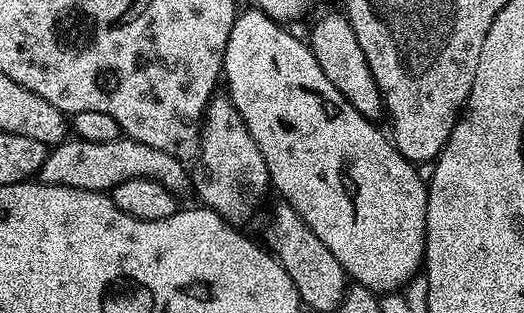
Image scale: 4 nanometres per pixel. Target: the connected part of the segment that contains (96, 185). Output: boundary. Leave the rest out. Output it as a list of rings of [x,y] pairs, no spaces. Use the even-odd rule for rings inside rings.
[[[121,135],[110,143],[90,143],[79,139],[69,139],[60,145],[51,146],[46,159],[40,165],[39,180],[46,185],[65,185],[75,189],[85,189],[102,193],[118,187],[118,183],[126,183],[126,179],[150,179],[172,193],[183,195],[190,189],[190,173],[185,162],[174,155],[166,155],[166,151],[158,151],[158,147],[146,147],[146,143],[138,143]]]

